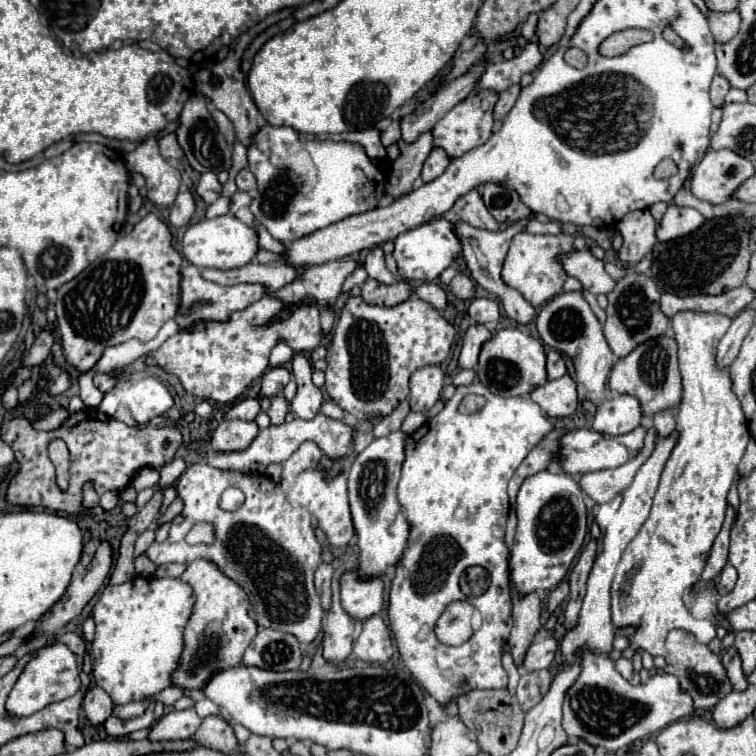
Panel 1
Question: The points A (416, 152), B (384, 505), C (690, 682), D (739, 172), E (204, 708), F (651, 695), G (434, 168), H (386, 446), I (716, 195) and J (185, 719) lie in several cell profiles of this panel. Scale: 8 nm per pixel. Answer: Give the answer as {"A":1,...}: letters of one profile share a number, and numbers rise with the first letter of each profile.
{"A":1,"B":2,"C":3,"D":4,"E":5,"F":6,"G":7,"H":2,"I":4,"J":8}

